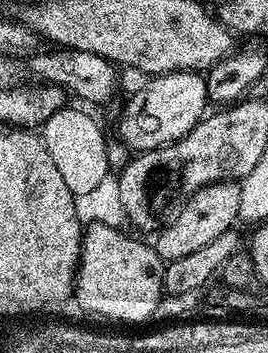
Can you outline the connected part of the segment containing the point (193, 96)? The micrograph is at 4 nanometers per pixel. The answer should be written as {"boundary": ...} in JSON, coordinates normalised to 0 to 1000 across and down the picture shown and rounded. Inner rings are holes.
{"boundary":[[[646,201],[623,212],[549,221],[541,232],[545,238],[474,286],[470,306],[459,309],[455,329],[440,337],[444,385],[437,382],[437,391],[500,433],[575,428],[586,416],[623,416],[631,405],[683,394],[776,314],[769,229],[735,201]]]}

